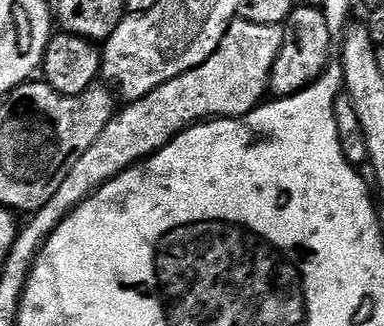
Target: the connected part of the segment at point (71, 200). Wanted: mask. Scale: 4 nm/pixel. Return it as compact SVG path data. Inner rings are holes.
M237 18L228 24L218 49L205 63L158 85L146 97L131 100L117 110L112 120L98 133L98 139L74 161L70 172L63 178L54 197L31 214L31 219L19 230L21 242L28 241L31 254L39 254L45 240L53 229L88 196L116 176L136 166L180 134L201 121L221 117L249 115L261 106L270 85L272 65L284 43L286 31L283 26L258 25Z

